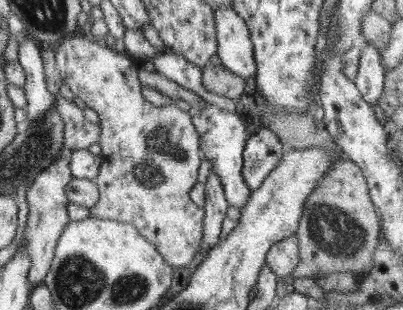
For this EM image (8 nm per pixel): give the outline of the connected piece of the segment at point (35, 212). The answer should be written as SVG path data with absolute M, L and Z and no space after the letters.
M64 146L60 156L56 158L56 162L48 165L48 168L34 179L32 185L26 191L26 203L30 211L28 211L28 227L26 227L23 235L23 239L25 239L23 247L25 247L25 251L29 255L27 274L31 287L43 284L55 254L58 238L70 221L68 218L70 201L66 198L66 187L73 179L70 170L70 155L72 152Z

